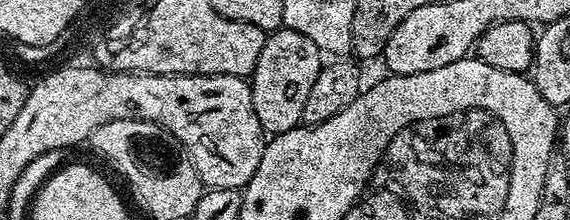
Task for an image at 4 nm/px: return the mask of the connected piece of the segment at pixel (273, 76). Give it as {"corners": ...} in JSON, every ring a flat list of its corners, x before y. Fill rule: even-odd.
{"corners":[[285,26,267,34,264,49,260,49,260,61,256,61,254,73,248,79,252,105,267,136,290,131,303,122,304,103,323,64,323,52,305,35]]}

